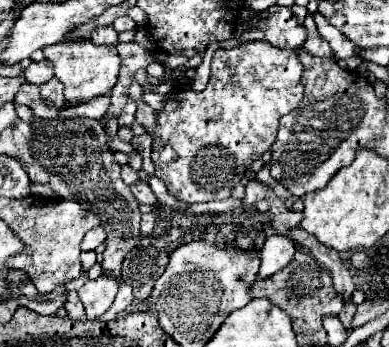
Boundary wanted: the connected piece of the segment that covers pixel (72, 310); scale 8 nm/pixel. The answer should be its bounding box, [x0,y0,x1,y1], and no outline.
[64,292,86,320]

